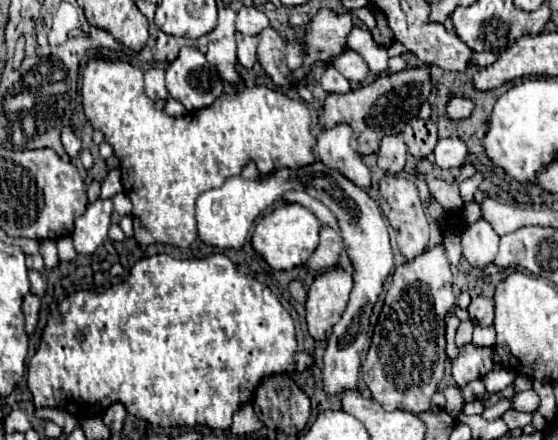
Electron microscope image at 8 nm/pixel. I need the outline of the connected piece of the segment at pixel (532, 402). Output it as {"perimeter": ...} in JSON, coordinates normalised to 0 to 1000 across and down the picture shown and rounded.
{"perimeter":[[[948,884],[948,889],[934,889],[934,893],[923,893],[919,898],[919,930],[927,934],[959,934],[966,925],[966,898]]]}

